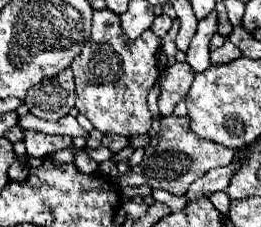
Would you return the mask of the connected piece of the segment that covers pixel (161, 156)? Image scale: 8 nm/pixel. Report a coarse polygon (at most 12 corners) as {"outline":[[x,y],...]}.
{"outline":[[161,117],[141,167],[151,189],[181,197],[233,149]]}

